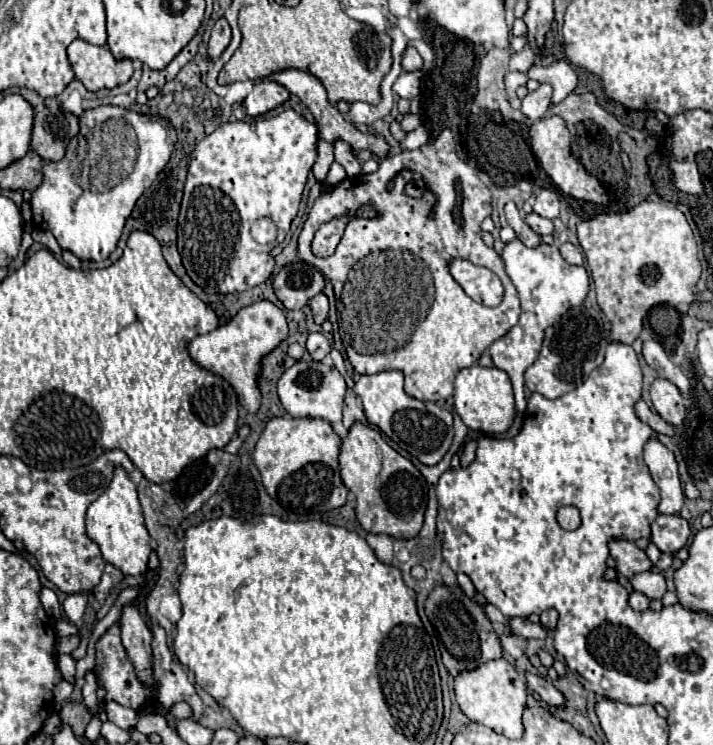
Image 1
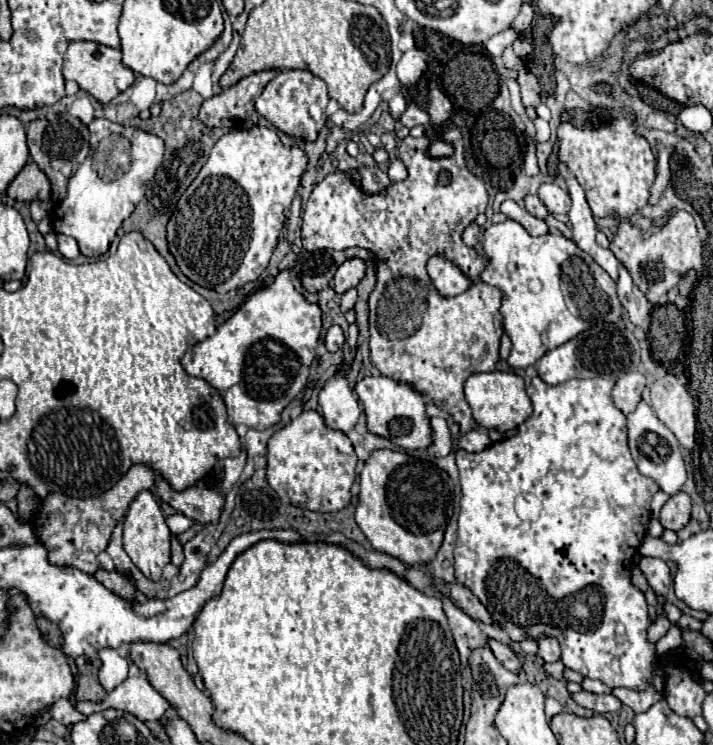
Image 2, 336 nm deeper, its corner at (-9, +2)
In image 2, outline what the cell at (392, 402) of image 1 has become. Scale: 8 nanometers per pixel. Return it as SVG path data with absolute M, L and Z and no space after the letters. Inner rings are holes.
M366 376L356 384L354 392L364 406L364 414L368 418L368 432L384 436L392 444L406 450L426 450L428 444L432 444L432 426L428 424L424 398L410 384L398 382L388 376Z

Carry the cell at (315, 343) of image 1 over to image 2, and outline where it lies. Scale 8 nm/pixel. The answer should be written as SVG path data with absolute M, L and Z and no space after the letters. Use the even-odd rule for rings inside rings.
M330 326L328 332L326 332L326 338L324 338L324 344L326 344L328 352L338 352L342 348L342 344L344 344L342 328L340 326Z

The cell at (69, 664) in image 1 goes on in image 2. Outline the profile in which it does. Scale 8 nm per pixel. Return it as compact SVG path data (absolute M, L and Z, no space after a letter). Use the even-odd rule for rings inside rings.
M67 698L58 700L58 702L50 708L50 716L52 716L54 720L66 724L66 726L72 726L72 724L86 719L85 715L78 712L78 710L74 710L74 706L72 706L72 703Z

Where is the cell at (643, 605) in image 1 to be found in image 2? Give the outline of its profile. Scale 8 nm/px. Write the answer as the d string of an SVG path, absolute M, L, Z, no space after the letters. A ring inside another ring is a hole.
M656 616L656 620L648 628L648 640L658 642L668 632L668 628L670 628L670 620L666 616Z

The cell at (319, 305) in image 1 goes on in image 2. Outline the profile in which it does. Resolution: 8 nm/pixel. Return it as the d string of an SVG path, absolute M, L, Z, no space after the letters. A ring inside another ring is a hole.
M360 258L346 260L338 268L338 272L334 276L334 290L336 290L336 294L344 294L346 290L358 286L362 276L364 276L364 262Z

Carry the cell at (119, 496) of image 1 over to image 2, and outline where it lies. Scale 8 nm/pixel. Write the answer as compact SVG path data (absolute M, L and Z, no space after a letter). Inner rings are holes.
M142 490L130 504L124 520L124 544L126 544L126 554L130 560L138 566L138 570L150 578L150 580L160 580L162 568L170 562L170 530L166 526L164 514L152 496L150 490Z

